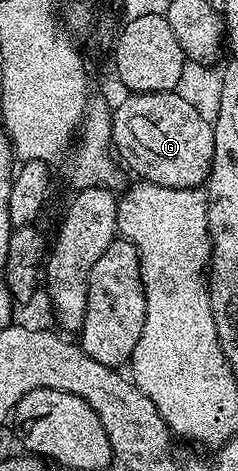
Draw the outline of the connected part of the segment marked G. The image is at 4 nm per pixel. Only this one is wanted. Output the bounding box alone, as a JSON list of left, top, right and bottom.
[111,92,214,188]

